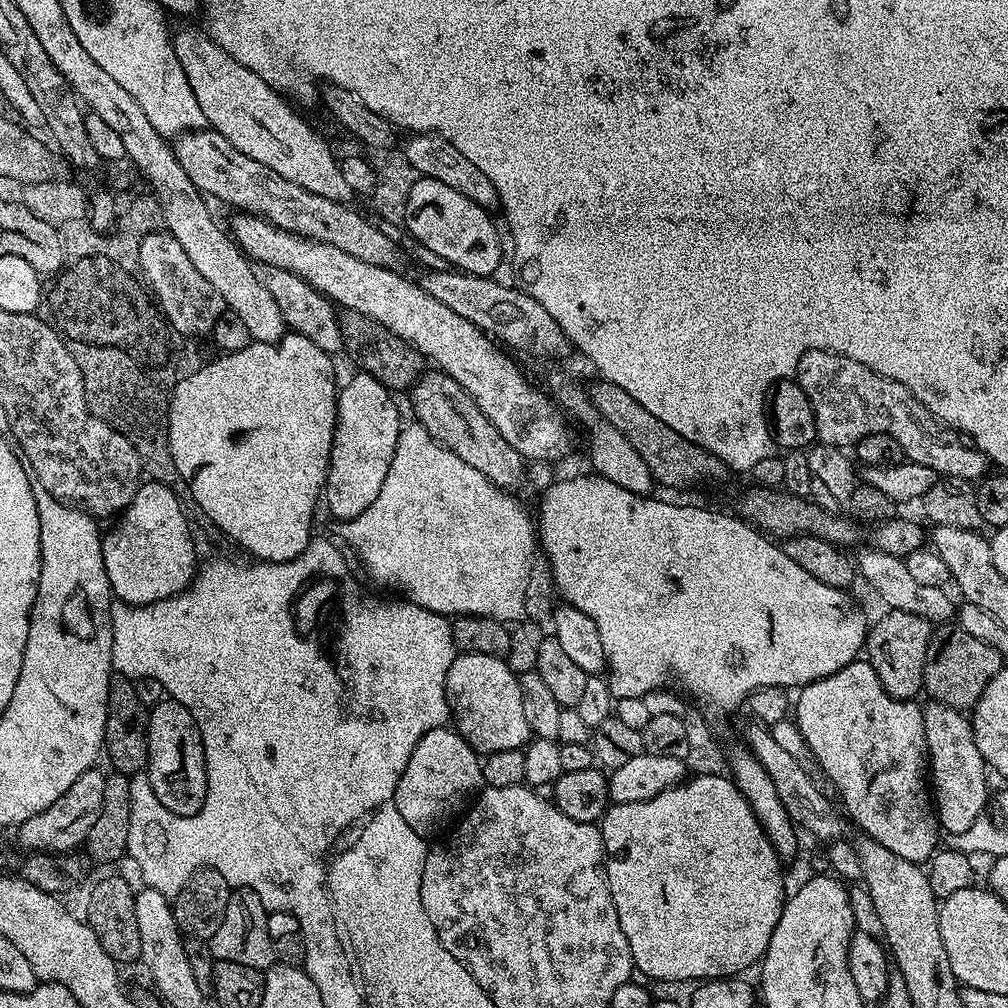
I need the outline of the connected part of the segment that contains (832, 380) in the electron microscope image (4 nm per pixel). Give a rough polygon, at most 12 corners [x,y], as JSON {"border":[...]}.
{"border":[[826,348],[794,379],[819,443],[890,434],[905,461],[976,482],[988,457],[908,385]]}

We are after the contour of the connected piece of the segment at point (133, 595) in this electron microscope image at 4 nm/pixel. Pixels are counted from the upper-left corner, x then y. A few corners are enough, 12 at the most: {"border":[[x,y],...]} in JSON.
{"border":[[141,483],[102,536],[121,604],[177,596],[198,571],[176,488]]}

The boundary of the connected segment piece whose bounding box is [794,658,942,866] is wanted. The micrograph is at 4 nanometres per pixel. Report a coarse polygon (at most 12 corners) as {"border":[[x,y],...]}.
{"border":[[864,658],[794,723],[861,833],[927,865],[923,707]]}

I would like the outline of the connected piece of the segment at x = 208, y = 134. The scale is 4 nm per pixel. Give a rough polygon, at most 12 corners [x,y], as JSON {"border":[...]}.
{"border":[[216,131],[179,133],[186,178],[290,234],[397,267],[398,244]]}

